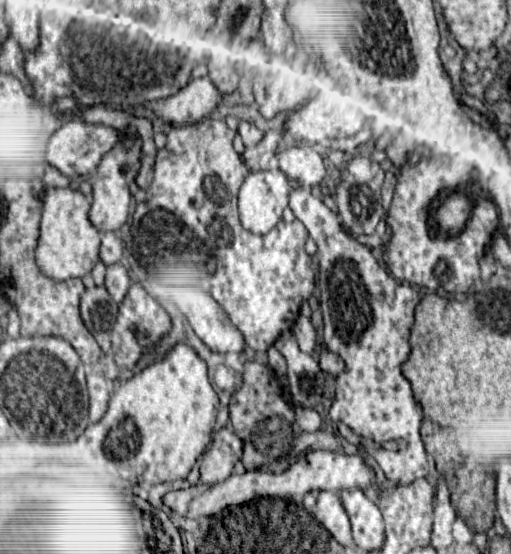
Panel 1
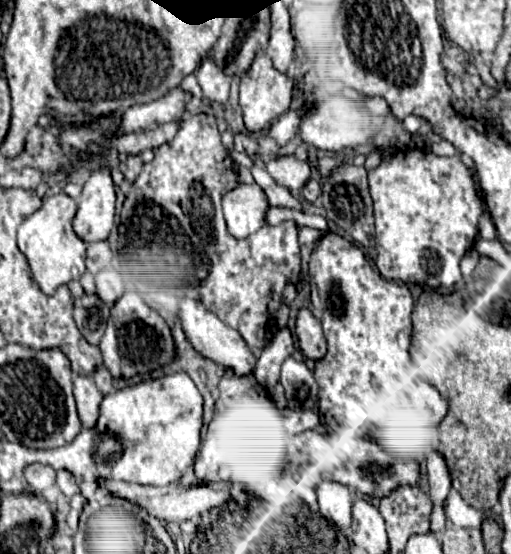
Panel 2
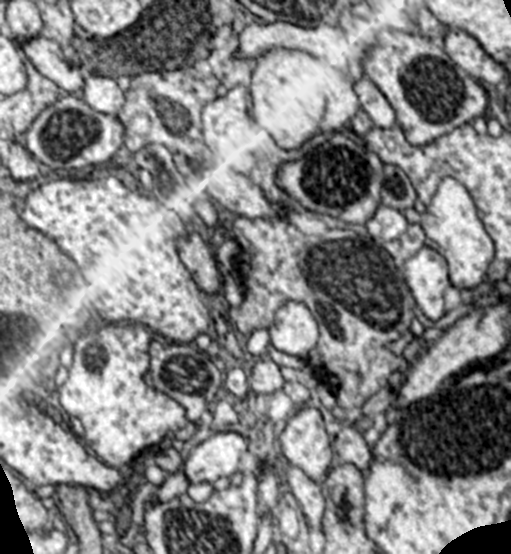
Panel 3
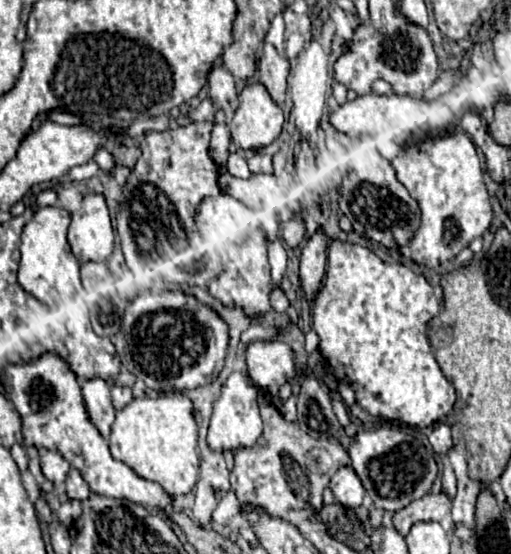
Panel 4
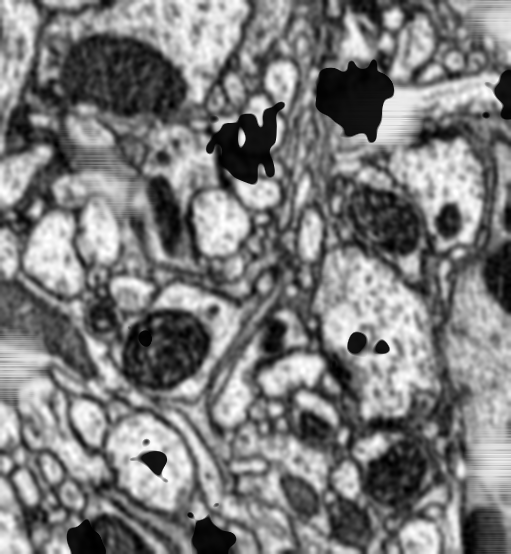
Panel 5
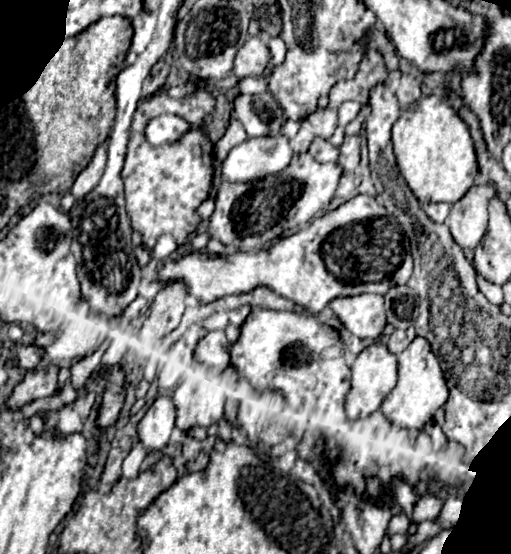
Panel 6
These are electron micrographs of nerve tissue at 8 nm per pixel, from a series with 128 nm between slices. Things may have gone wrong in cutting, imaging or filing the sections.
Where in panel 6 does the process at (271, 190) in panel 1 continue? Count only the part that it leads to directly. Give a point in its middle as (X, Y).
(303, 357)

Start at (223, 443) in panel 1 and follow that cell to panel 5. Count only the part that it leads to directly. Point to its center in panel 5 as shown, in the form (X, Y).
(284, 332)

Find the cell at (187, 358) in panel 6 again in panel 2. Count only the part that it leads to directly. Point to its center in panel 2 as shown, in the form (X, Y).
(244, 144)

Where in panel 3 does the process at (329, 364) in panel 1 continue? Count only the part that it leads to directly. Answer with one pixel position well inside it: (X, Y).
(194, 254)

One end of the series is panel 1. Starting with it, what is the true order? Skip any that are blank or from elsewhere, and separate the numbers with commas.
1, 2, 3, 4, 5, 6

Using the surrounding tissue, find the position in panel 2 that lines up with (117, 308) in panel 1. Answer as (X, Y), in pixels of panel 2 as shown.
(105, 309)

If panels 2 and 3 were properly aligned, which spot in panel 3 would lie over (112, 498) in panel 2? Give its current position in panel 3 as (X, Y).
(315, 31)

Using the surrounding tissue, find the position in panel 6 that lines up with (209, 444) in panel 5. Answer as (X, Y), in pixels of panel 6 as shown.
(368, 149)

